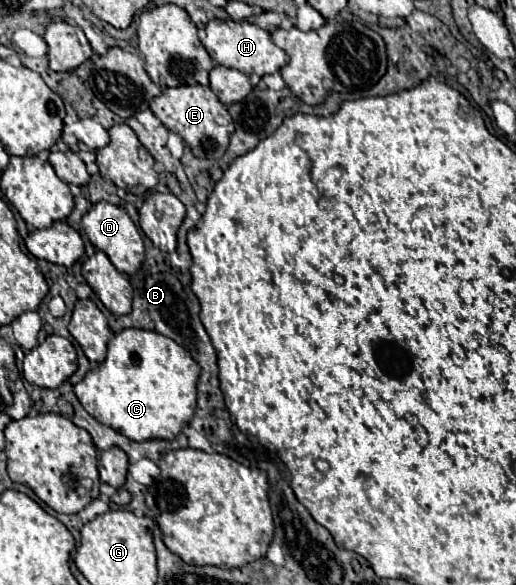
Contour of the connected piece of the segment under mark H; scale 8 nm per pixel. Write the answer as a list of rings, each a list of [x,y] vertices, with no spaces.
[[[212,20],[206,24],[204,28],[206,38],[202,40],[204,48],[208,50],[210,58],[220,64],[220,66],[228,66],[228,68],[236,68],[242,74],[250,76],[250,74],[274,74],[278,72],[282,66],[288,64],[288,54],[284,50],[280,50],[270,34],[262,28],[258,28],[256,24],[250,24],[246,20],[242,22],[234,22],[234,20]]]

